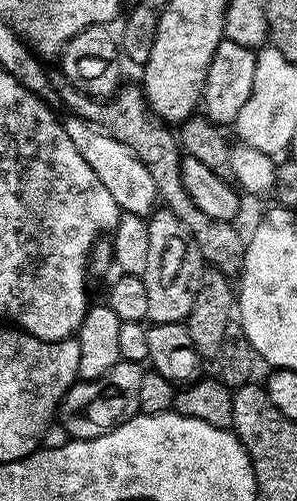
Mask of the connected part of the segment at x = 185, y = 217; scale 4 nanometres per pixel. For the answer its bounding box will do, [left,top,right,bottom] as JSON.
[50,70,245,278]

